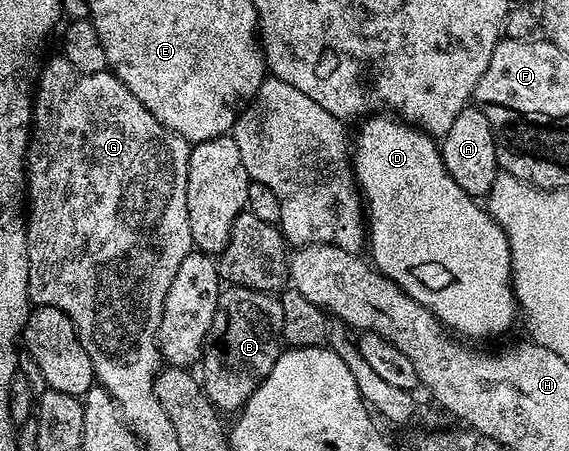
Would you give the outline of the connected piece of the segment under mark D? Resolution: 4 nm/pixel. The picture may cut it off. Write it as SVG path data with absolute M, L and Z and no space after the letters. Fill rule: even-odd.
M388 116L377 117L368 124L369 126L361 132L360 139L357 142L355 139L354 142L354 173L362 191L363 201L366 203L366 246L369 251L372 249L371 265L396 284L402 292L406 292L406 296L410 296L422 308L431 312L453 335L464 340L472 340L468 338L496 338L499 334L506 333L511 328L512 321L518 318L516 295L512 293L512 257L506 232L477 199L462 192L462 188L454 184L454 176L446 172L437 139L432 135L416 129L415 126L403 120L393 120Z

